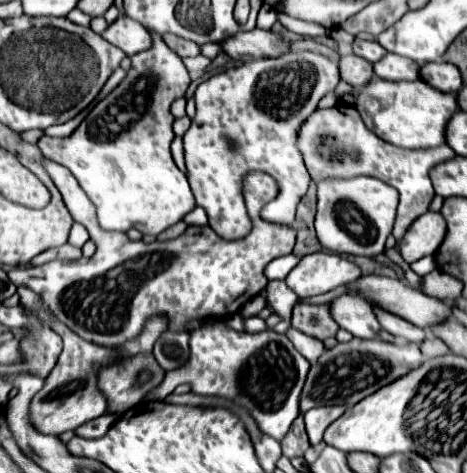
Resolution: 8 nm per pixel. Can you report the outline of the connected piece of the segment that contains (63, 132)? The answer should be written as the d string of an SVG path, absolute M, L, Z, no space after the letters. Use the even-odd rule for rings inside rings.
M77 114L73 120L65 122L65 124L55 124L55 126L49 126L45 130L45 136L53 136L53 138L67 138L75 132L75 128L81 124L81 120L85 118L85 114Z

